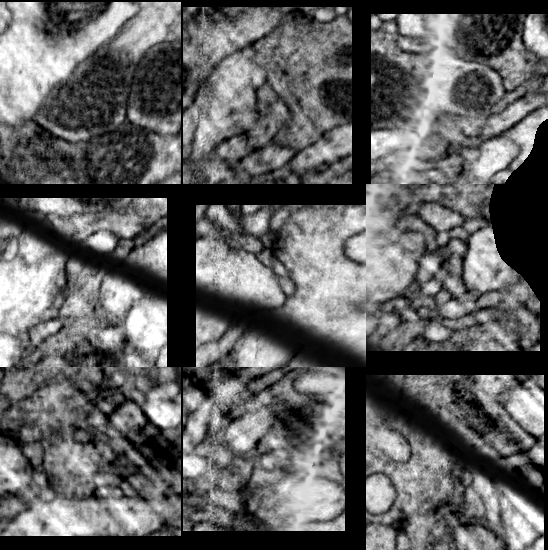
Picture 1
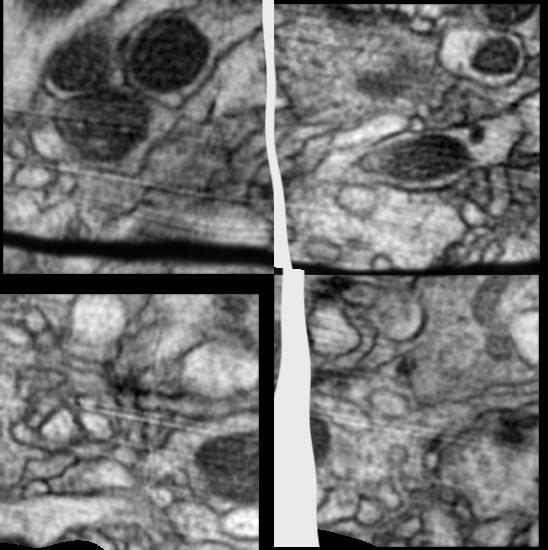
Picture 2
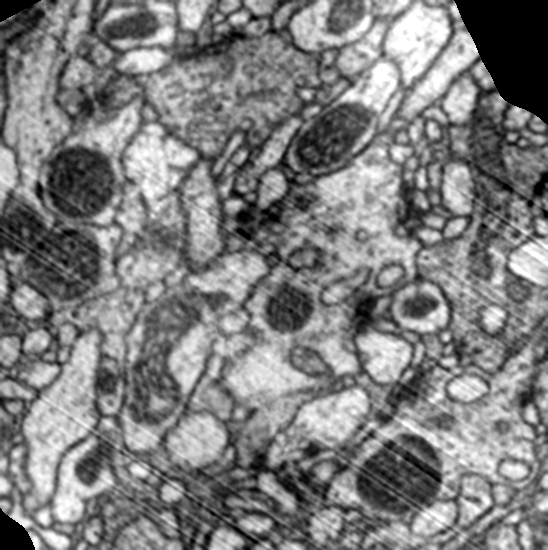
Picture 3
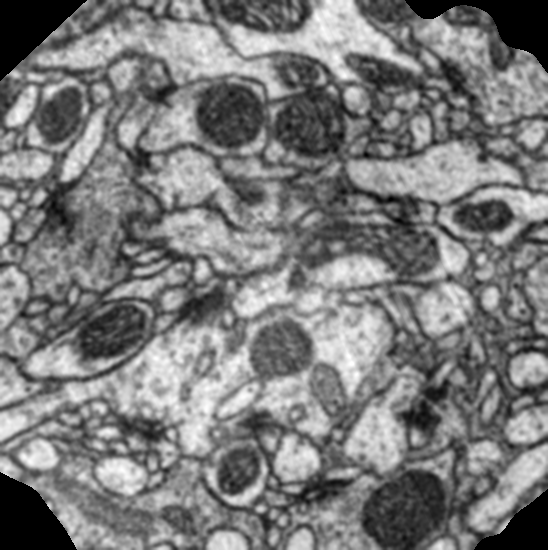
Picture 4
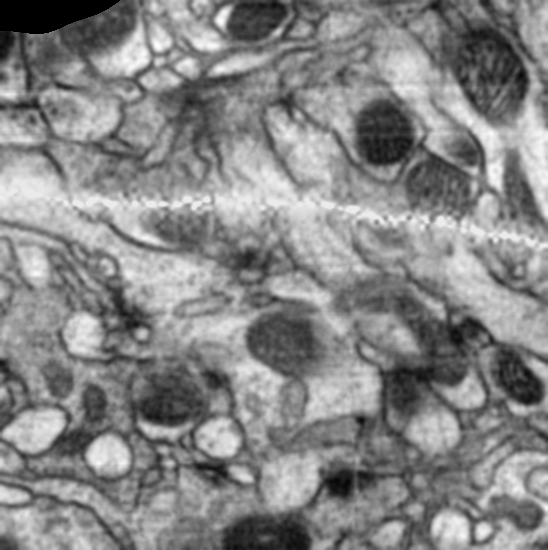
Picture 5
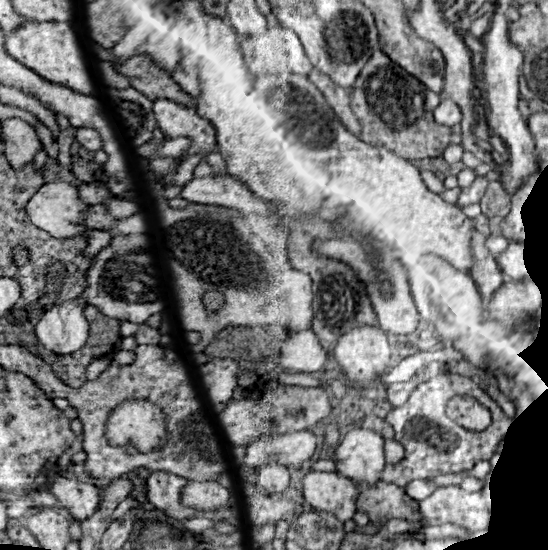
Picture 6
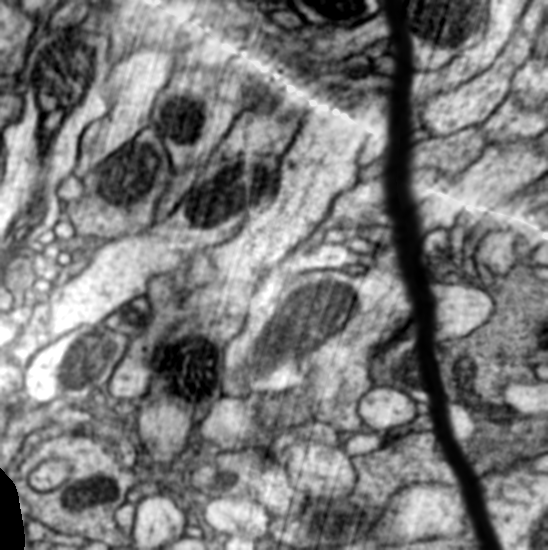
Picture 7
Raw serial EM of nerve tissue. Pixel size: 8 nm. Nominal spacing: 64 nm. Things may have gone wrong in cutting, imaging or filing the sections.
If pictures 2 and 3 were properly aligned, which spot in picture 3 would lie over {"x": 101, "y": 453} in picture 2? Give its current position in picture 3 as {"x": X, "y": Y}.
{"x": 272, "y": 543}

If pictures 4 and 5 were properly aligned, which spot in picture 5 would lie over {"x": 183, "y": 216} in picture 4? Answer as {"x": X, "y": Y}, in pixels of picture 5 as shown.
{"x": 279, "y": 179}

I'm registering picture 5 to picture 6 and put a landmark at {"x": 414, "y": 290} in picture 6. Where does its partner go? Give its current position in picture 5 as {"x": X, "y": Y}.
{"x": 478, "y": 372}

